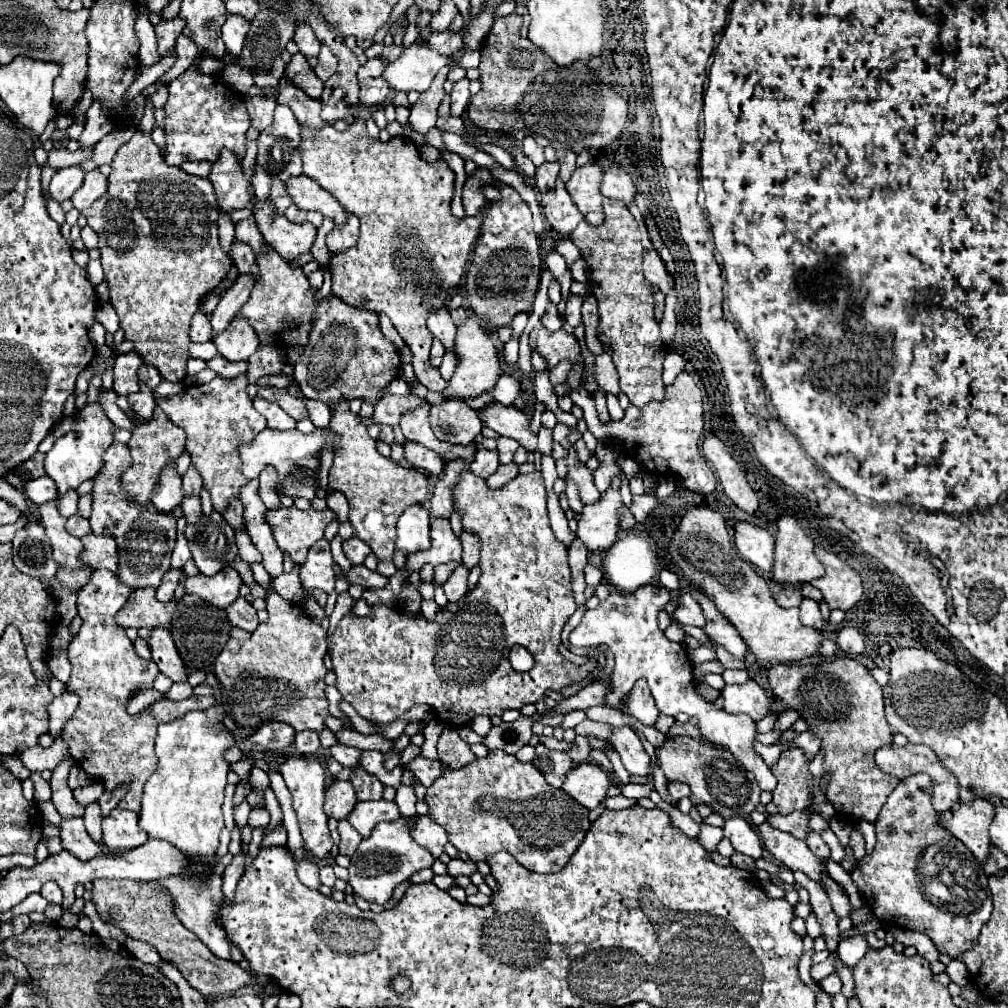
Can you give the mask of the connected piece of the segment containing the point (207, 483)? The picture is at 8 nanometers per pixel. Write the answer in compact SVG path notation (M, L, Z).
M239 374L237 378L231 378L227 382L223 382L225 378L219 376L213 380L219 382L189 386L171 398L163 398L159 402L159 408L175 426L185 430L187 450L199 474L203 476L203 486L211 494L213 508L223 512L227 508L227 502L231 498L239 498L241 486L247 484L243 474L239 474L239 446L255 438L255 434L265 428L265 422L263 416L251 406L251 398L247 396L247 374Z

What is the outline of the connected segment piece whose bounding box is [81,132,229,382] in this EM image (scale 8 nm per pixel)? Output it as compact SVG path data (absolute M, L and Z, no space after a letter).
M135 132L131 140L117 150L111 166L107 194L81 214L85 214L87 224L99 236L101 264L125 340L135 344L135 352L145 364L155 366L163 380L179 382L185 378L185 366L189 360L189 322L199 308L201 298L225 280L229 272L229 256L221 250L217 236L221 208L207 178L197 178L181 168L167 166L159 146L143 132Z

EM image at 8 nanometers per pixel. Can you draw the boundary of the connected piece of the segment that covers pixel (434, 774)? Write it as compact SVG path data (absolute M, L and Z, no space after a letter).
M423 756L413 758L413 760L407 764L407 768L415 772L417 780L419 780L425 788L429 788L429 786L443 774L439 760L427 760L427 758L423 758Z

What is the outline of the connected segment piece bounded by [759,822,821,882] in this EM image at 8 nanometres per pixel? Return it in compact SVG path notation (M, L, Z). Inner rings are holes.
M763 822L759 826L759 834L761 834L761 840L763 840L765 848L783 866L787 866L791 870L801 870L809 878L815 878L817 882L821 880L821 862L809 850L809 846L803 840L799 840L799 838L787 834L787 832L781 832L781 830L773 828L769 822Z

